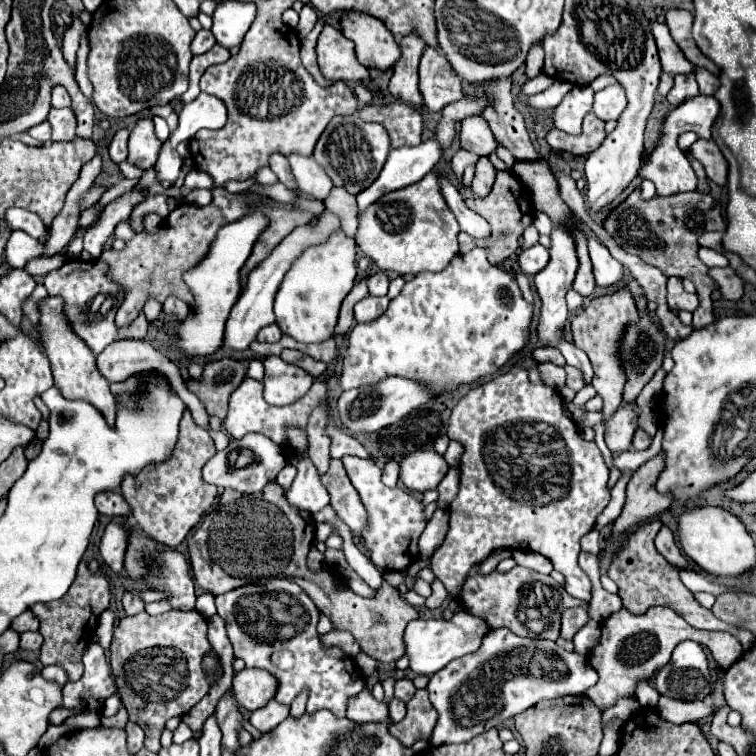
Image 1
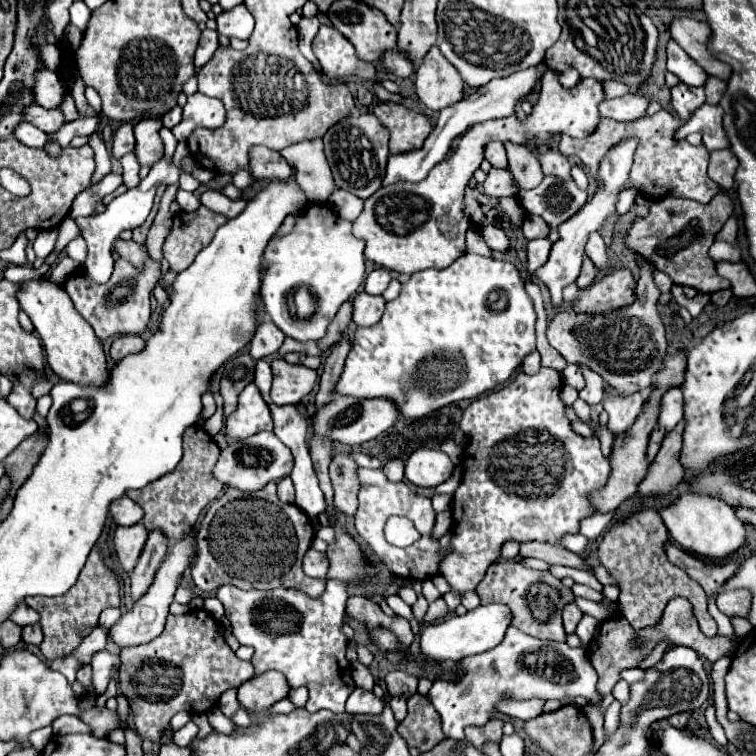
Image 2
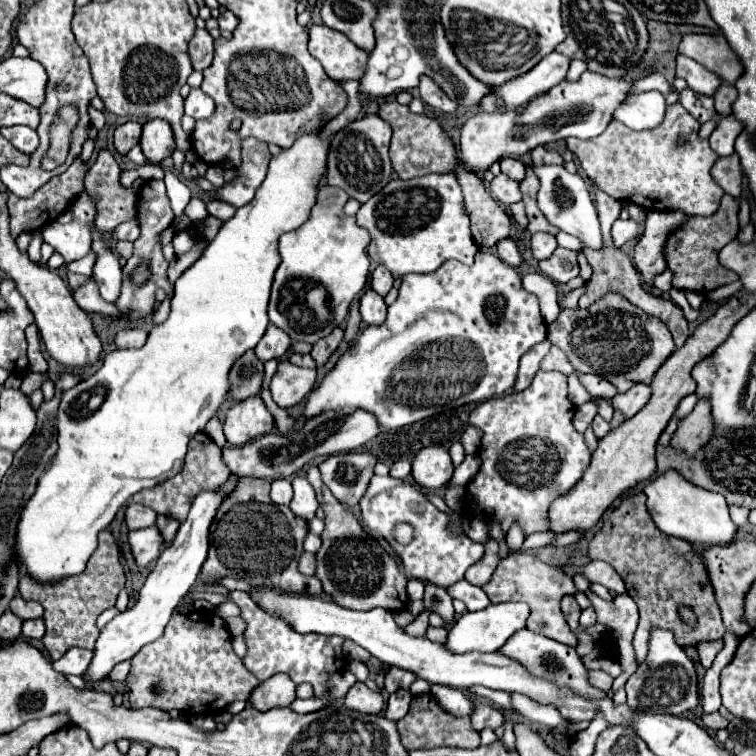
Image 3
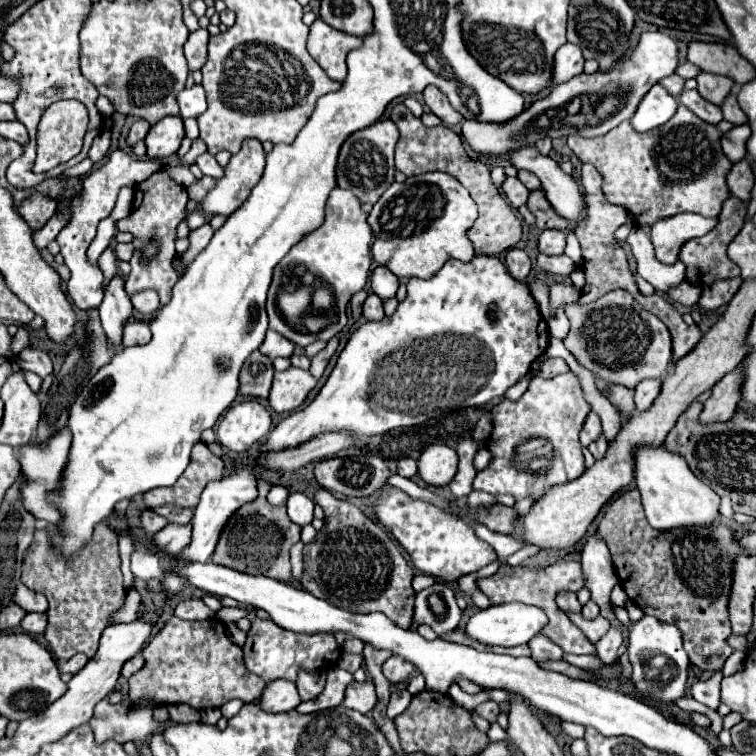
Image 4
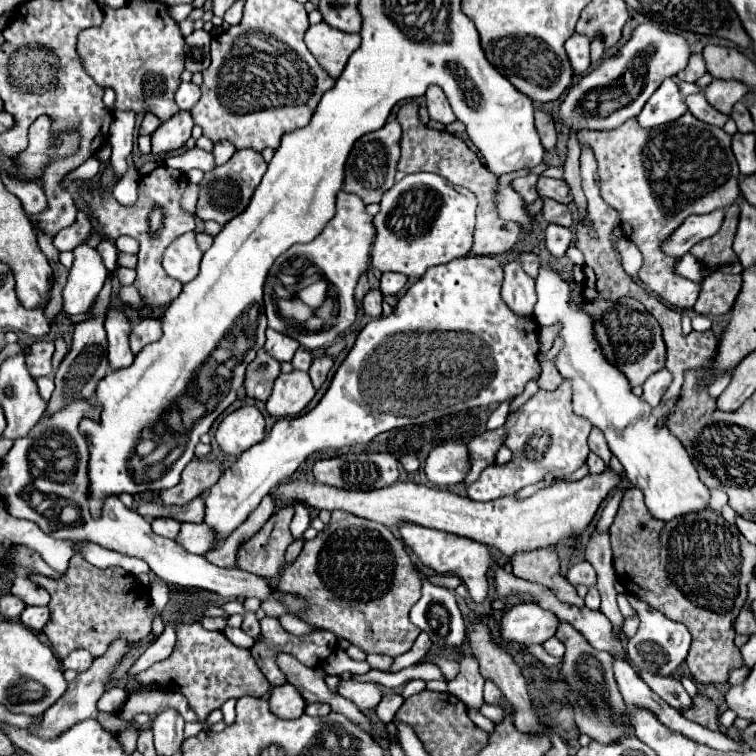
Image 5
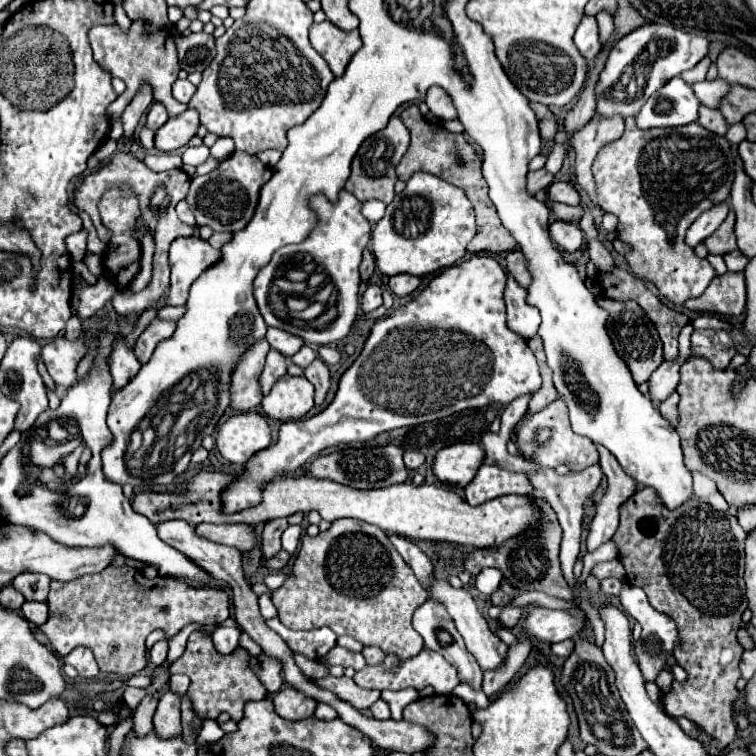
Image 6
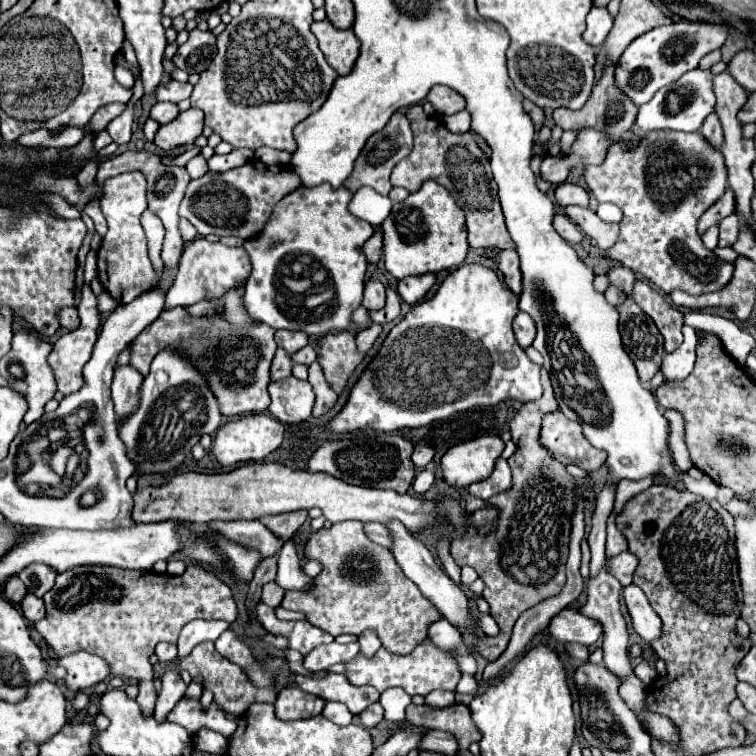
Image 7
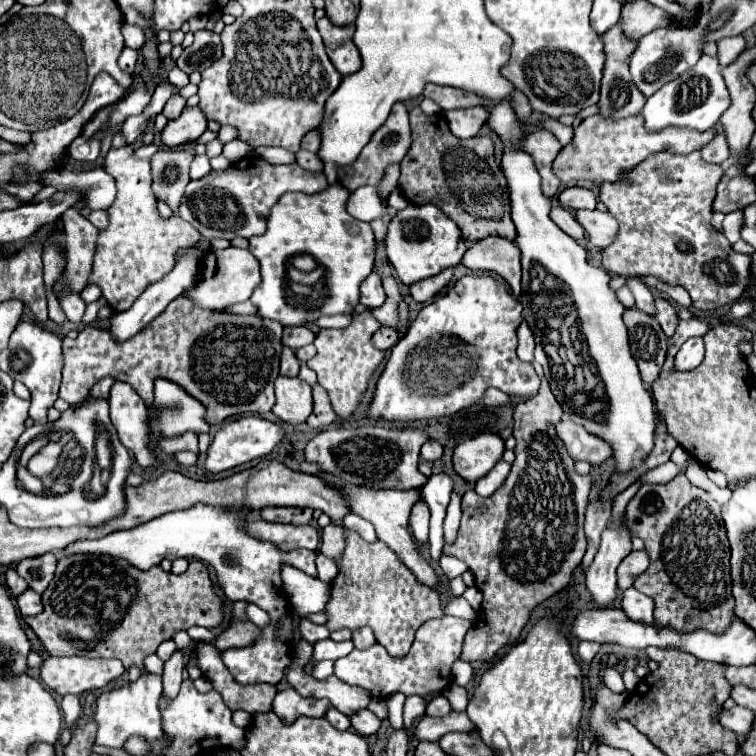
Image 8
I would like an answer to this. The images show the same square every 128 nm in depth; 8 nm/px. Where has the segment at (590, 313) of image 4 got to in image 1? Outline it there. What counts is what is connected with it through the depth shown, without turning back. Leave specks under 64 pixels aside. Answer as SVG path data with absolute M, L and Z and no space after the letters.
M638 298L636 304L640 312L640 324L628 326L628 332L622 340L622 360L628 376L624 388L626 404L638 398L642 388L662 366L662 356L664 356L664 334L650 320L646 312L646 298Z

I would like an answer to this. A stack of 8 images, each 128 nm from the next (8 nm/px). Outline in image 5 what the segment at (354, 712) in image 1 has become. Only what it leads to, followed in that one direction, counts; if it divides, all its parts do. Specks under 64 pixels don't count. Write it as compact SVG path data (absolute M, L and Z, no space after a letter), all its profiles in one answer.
M342 680L338 694L344 696L346 700L354 702L358 706L360 712L372 710L378 706L378 702L382 700L382 692L378 688L378 684L374 682L360 682L360 680Z

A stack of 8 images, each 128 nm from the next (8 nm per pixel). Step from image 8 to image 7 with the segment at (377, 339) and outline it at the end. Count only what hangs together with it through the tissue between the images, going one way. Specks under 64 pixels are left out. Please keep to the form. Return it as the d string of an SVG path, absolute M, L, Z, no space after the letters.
M379 324L374 325L361 331L356 336L356 345L359 352L366 353L374 344L375 340L382 332L382 327Z

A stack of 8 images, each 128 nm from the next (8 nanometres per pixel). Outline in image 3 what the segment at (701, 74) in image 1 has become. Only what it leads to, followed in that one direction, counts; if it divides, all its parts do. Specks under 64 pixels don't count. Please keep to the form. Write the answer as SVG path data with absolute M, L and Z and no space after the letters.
M722 84L716 92L714 92L714 106L716 106L716 112L726 116L730 114L730 106L732 102L736 100L736 88L732 84Z

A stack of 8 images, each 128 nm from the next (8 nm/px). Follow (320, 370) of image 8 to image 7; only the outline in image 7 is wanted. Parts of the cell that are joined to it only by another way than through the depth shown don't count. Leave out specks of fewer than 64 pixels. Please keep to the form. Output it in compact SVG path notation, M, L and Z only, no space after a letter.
M356 328L356 330L346 330L346 332L336 332L336 334L326 334L322 338L322 344L320 344L320 352L318 352L318 362L326 374L326 380L330 382L330 386L336 390L336 392L342 392L346 380L350 378L350 374L354 372L354 368L360 364L360 360L364 358L364 354L360 354L356 350L356 344L354 344L354 336L356 332L362 330L362 328Z

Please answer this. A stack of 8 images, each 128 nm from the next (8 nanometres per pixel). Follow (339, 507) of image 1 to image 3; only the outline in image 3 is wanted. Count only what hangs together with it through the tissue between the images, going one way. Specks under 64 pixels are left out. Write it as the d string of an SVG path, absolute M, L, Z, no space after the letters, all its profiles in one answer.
M344 452L324 460L318 468L322 482L330 488L334 498L352 508L362 498L368 478L372 478L376 458L366 452Z

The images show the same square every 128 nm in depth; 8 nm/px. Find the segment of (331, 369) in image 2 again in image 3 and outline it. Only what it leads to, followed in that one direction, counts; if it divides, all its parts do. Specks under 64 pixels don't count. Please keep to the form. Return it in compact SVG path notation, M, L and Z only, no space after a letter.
M358 298L352 302L350 306L350 312L348 312L348 322L346 322L346 330L344 330L344 342L350 344L358 332L360 332L360 324L362 324L362 318L358 314Z

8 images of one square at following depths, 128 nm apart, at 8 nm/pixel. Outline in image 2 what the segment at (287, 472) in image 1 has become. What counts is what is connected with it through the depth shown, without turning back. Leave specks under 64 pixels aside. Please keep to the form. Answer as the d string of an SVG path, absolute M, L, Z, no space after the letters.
M288 476L278 482L278 496L282 498L282 502L292 502L292 498L294 498L294 486L292 486L292 480Z

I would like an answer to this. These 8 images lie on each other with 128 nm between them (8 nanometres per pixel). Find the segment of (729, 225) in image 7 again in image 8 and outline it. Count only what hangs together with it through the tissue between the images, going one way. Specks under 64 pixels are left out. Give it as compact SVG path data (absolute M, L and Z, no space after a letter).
M732 212L724 220L724 236L730 244L736 244L740 240L740 226L742 226L742 212Z

